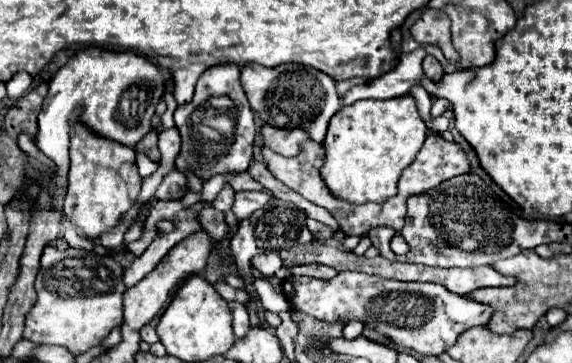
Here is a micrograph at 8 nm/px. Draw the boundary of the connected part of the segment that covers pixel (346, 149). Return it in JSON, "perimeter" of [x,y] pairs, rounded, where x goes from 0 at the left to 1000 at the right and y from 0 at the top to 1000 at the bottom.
{"perimeter":[[[703,264],[685,275],[629,275],[622,287],[594,298],[587,320],[580,320],[566,386],[570,435],[566,457],[559,463],[559,485],[573,512],[577,534],[591,551],[612,562],[640,562],[640,556],[668,562],[671,551],[692,534],[692,501],[703,468],[724,441],[741,386],[745,386],[745,347],[731,320],[720,264]]]}

